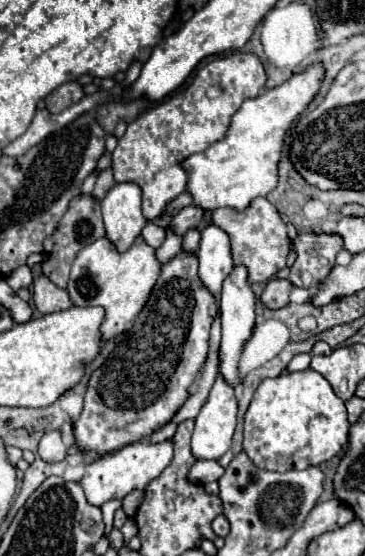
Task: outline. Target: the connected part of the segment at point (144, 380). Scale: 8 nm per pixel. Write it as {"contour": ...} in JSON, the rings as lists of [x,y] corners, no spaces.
{"contour":[[[178,253],[174,259],[162,265],[162,277],[146,303],[146,309],[134,319],[132,329],[126,333],[108,359],[98,367],[90,381],[84,395],[84,411],[74,425],[74,447],[82,451],[106,451],[114,453],[128,443],[136,443],[146,439],[152,431],[166,425],[172,415],[180,409],[186,401],[188,385],[194,381],[196,373],[200,371],[202,363],[208,355],[208,335],[210,325],[216,315],[216,301],[214,295],[202,285],[198,277],[198,257],[194,253]]]}

